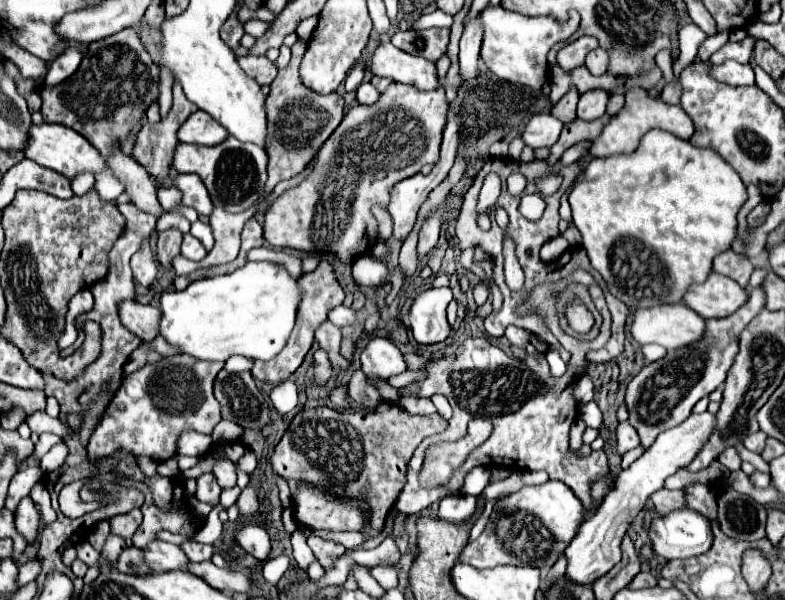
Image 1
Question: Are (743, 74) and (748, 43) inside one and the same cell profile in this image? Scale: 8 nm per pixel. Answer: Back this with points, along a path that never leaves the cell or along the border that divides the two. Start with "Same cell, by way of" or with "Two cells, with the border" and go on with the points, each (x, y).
Two cells, with the border (712, 65), (720, 65), (728, 60), (733, 60), (742, 64), (749, 63)

